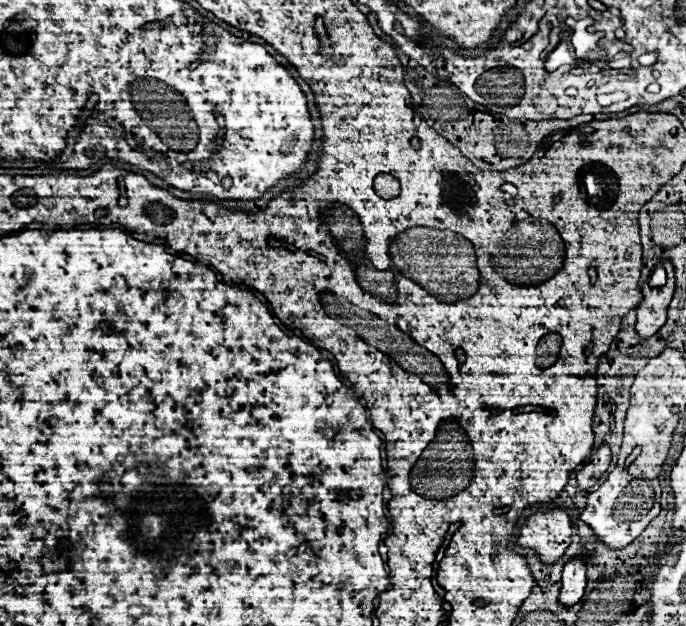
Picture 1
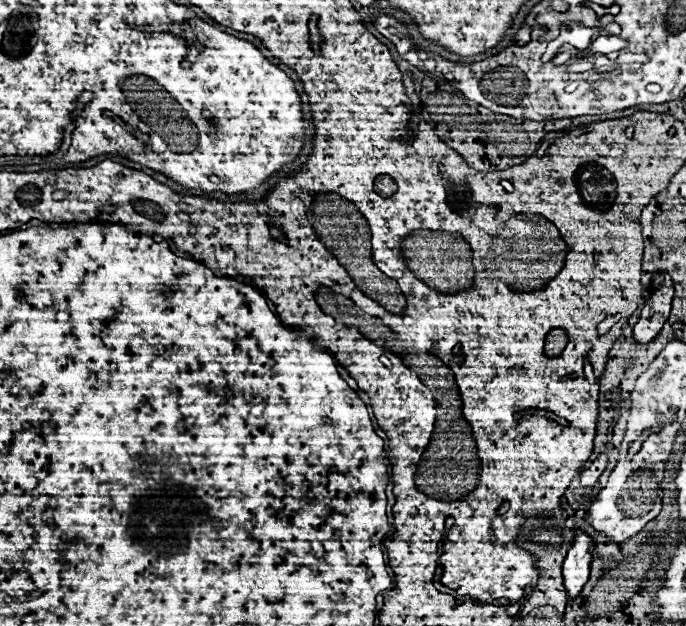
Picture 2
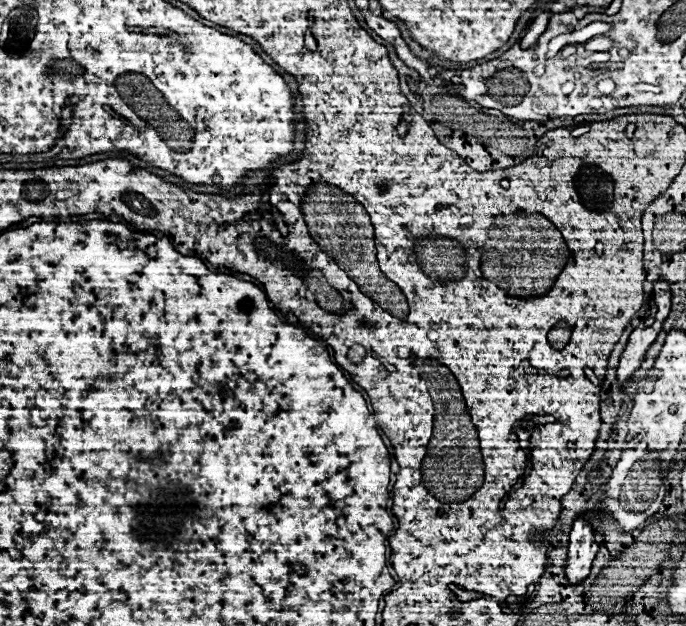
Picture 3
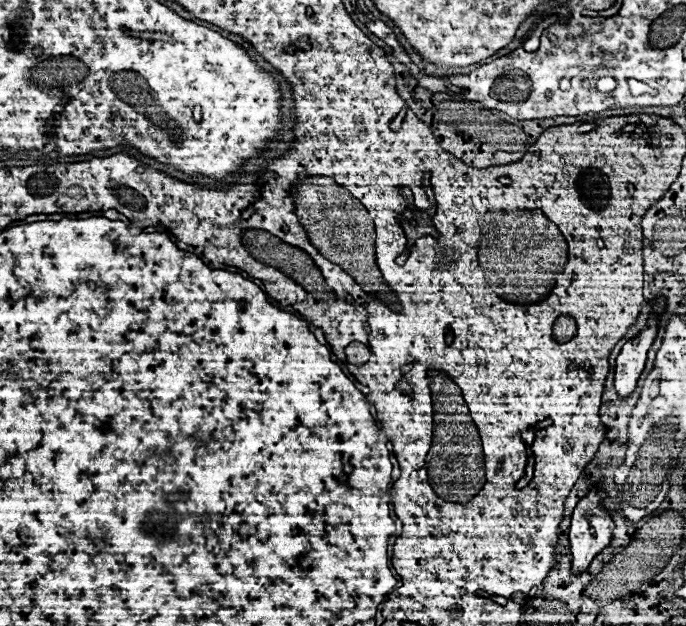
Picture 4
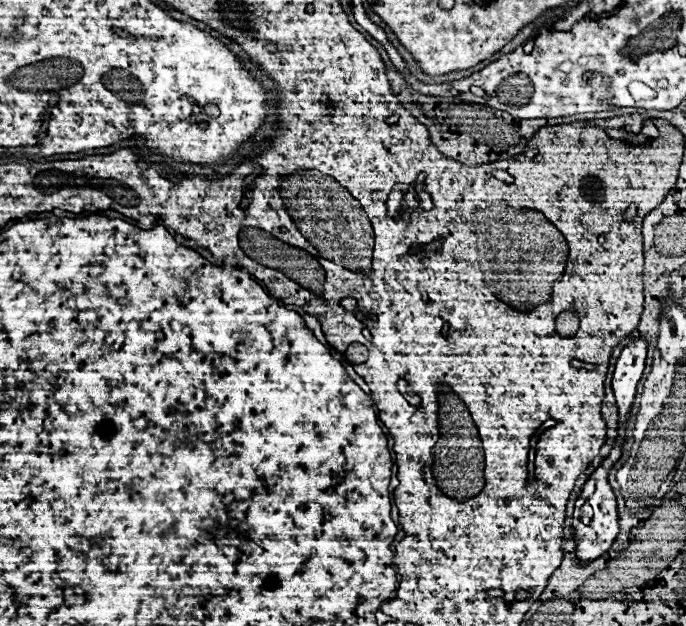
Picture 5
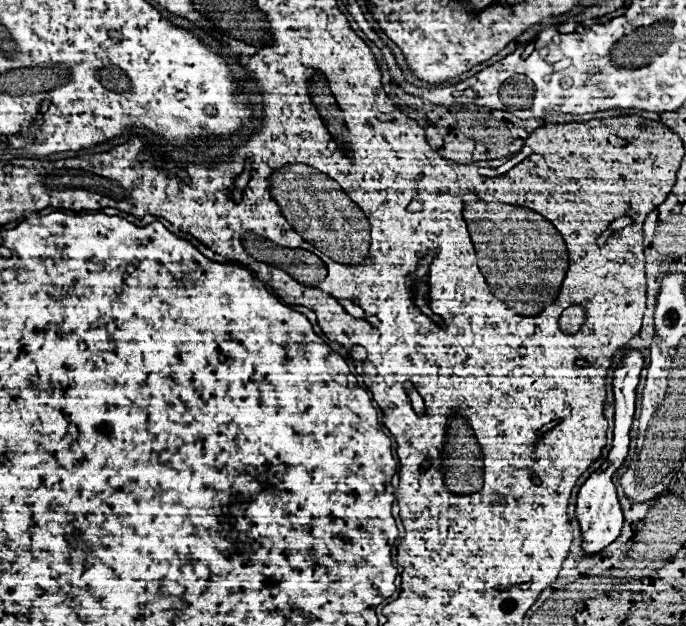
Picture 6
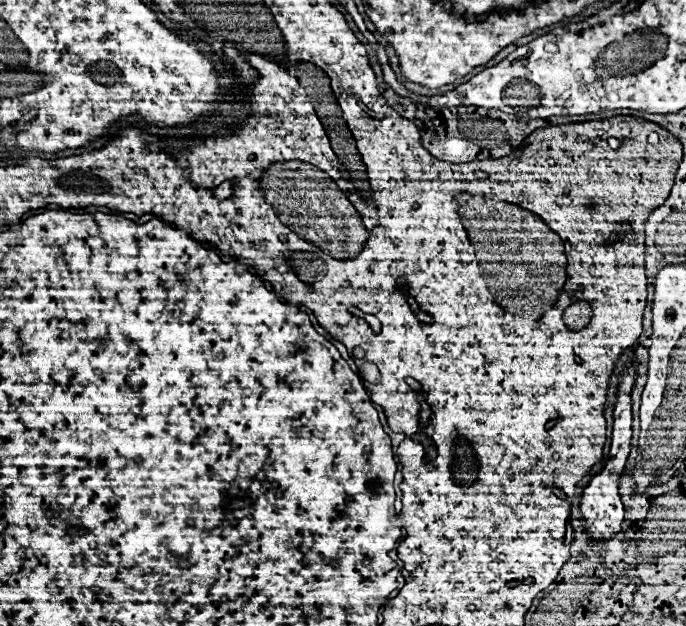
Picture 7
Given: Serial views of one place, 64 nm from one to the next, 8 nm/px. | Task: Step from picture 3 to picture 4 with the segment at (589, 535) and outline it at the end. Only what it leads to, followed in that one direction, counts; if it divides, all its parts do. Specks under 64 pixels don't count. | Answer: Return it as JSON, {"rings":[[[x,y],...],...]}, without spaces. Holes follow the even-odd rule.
{"rings":[[[592,488],[584,498],[578,500],[572,524],[570,524],[570,544],[572,544],[572,572],[586,572],[590,562],[610,546],[612,532],[616,528],[610,510],[604,506],[608,494],[602,488]]]}

